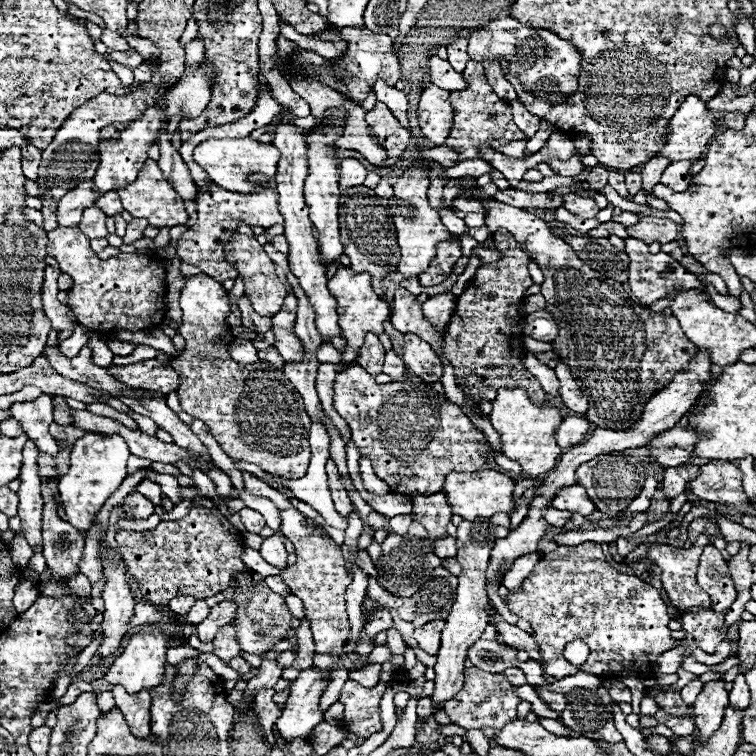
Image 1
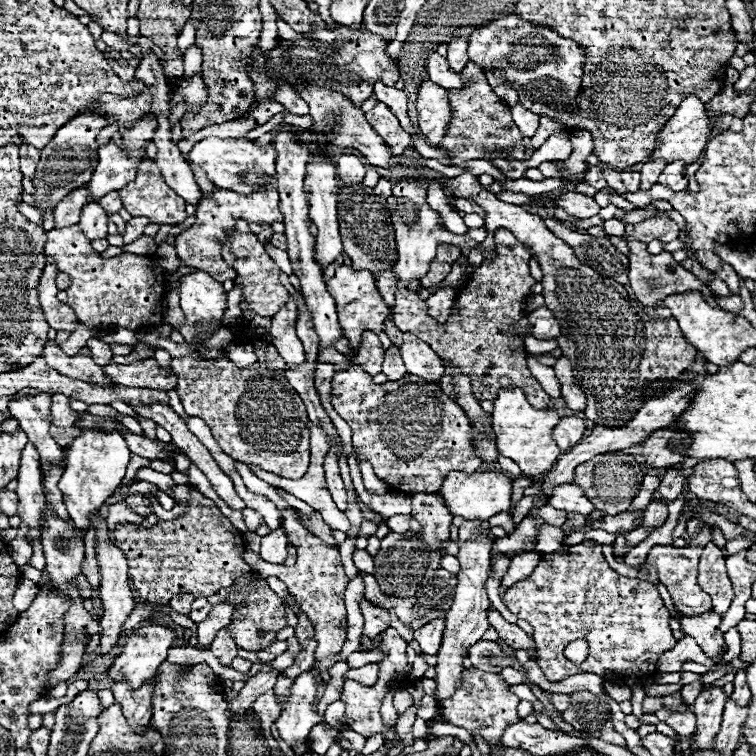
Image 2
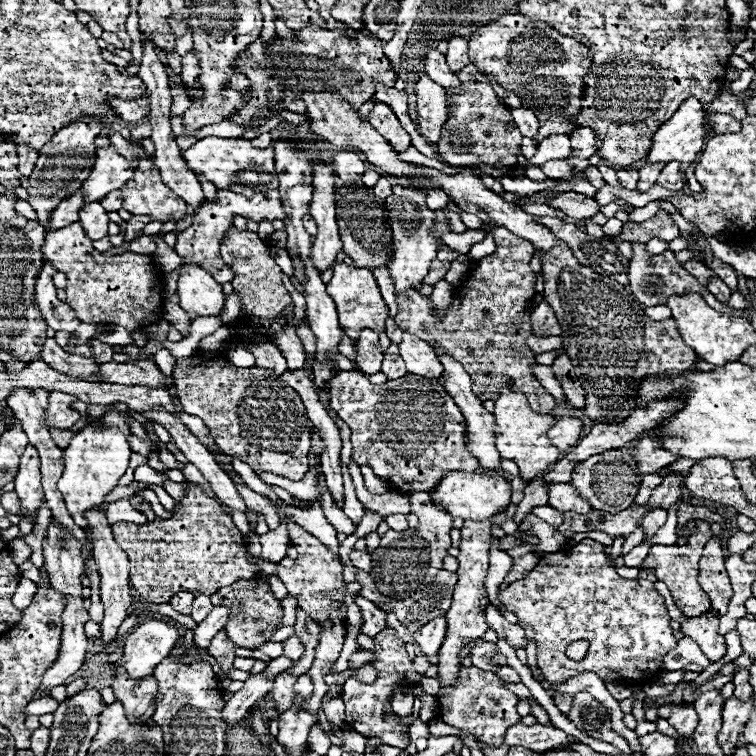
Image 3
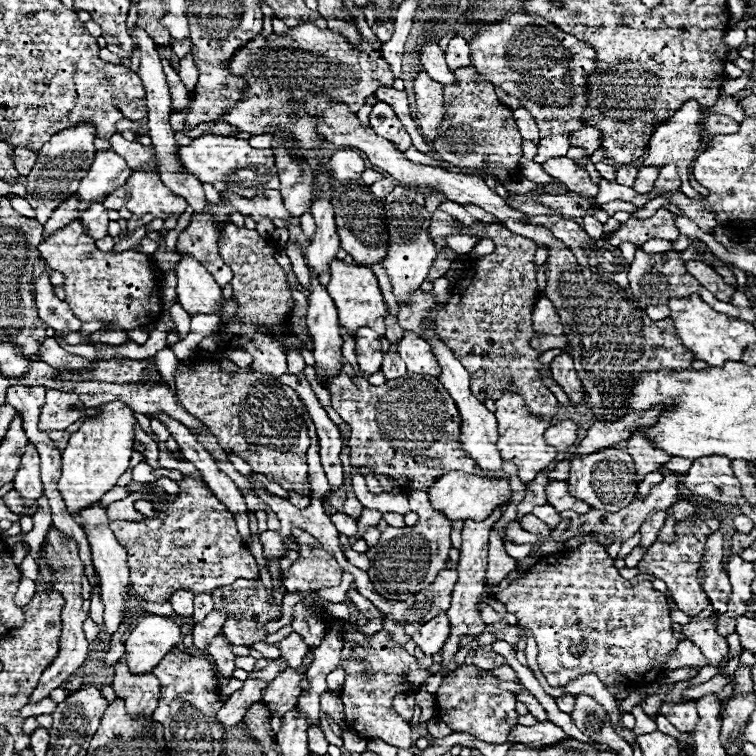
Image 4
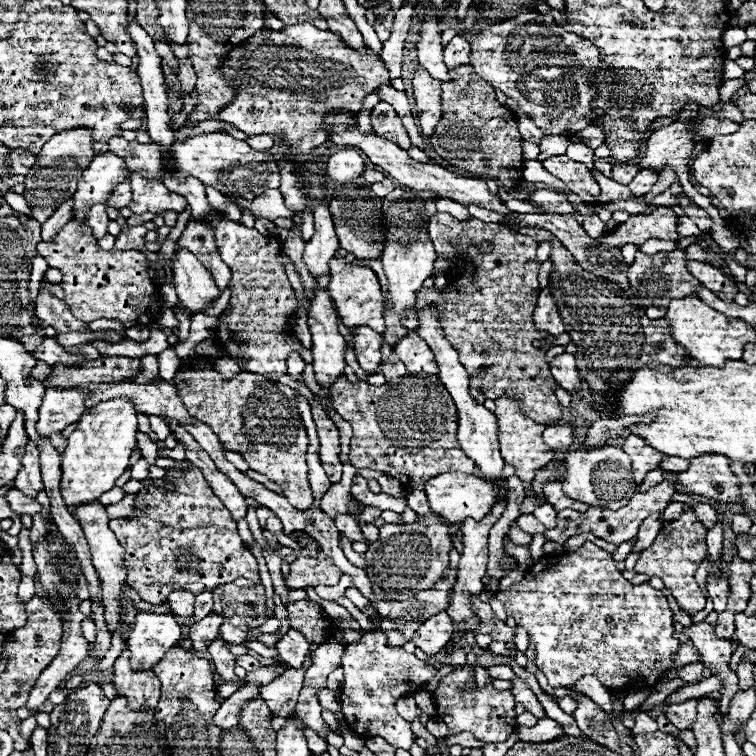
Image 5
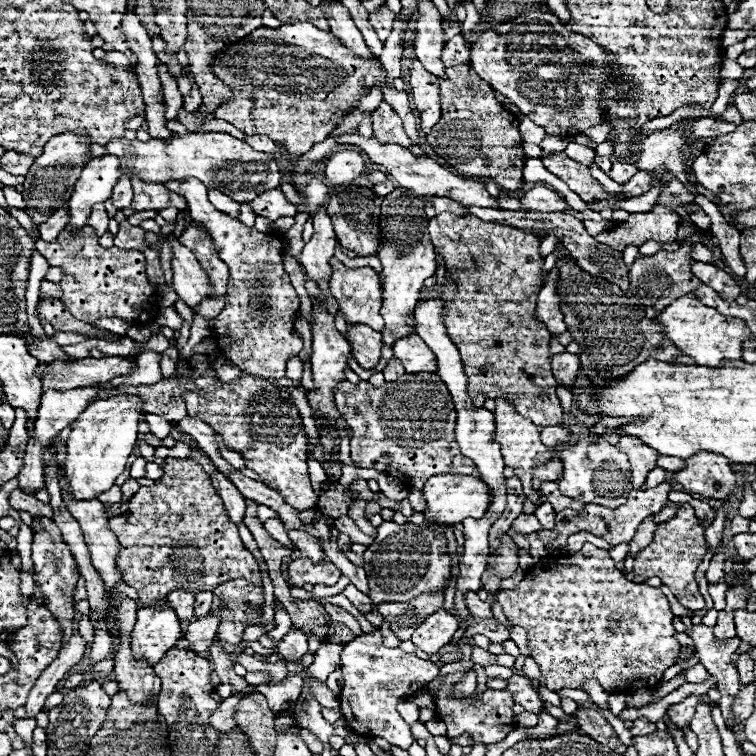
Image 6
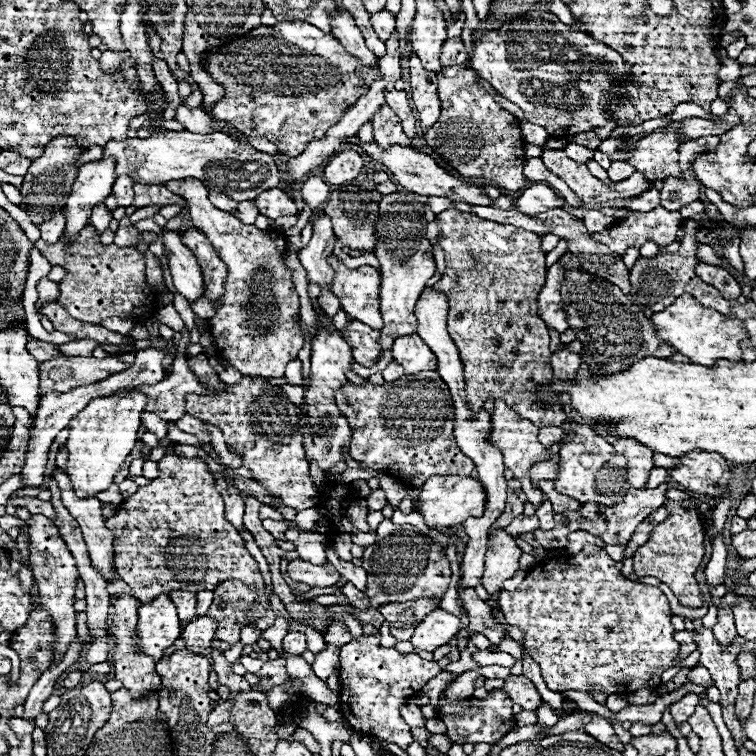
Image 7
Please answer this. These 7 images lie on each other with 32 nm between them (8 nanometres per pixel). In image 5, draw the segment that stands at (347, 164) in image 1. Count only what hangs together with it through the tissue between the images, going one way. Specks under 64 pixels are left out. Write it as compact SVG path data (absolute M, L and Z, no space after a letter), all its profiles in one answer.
M338 150L328 160L326 176L330 182L346 184L362 176L362 172L364 172L364 160L356 150Z

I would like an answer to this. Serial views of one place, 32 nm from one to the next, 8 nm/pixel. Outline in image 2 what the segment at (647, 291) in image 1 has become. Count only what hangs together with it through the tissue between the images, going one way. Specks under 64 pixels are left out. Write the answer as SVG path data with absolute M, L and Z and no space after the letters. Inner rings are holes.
M615 218L605 221L603 228L608 236L621 237L625 232L625 224ZM630 240L630 266L628 266L628 278L630 278L630 288L634 292L634 296L638 298L638 302L642 302L644 306L656 306L658 302L662 302L666 296L670 294L684 294L684 292L702 292L706 302L712 304L714 308L720 308L718 302L714 300L714 296L710 294L710 290L700 284L700 280L696 280L696 276L692 276L688 270L684 270L670 252L660 252L660 254L650 254L646 250L644 242L636 242Z

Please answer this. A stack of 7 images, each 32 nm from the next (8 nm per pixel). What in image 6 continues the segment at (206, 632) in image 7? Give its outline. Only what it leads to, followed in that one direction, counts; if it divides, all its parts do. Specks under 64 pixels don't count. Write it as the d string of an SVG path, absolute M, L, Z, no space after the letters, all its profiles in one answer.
M204 616L204 618L190 622L186 626L186 634L184 634L184 638L190 642L190 650L196 654L208 650L216 638L218 624L220 624L220 620L216 620L214 616Z

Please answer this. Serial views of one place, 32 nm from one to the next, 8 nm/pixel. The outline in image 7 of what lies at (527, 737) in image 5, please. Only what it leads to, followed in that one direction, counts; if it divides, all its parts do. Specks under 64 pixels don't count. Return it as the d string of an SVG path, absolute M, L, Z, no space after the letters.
M544 700L540 702L536 714L540 716L540 726L554 726L559 721L559 717L550 708L550 704Z

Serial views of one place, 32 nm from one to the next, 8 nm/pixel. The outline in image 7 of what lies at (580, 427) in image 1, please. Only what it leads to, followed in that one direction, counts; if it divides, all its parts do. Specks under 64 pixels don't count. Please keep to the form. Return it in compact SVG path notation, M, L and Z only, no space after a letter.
M544 426L544 428L540 428L540 432L538 432L538 440L540 440L546 448L550 448L552 444L564 440L564 434L566 434L566 430L560 428L560 426Z

